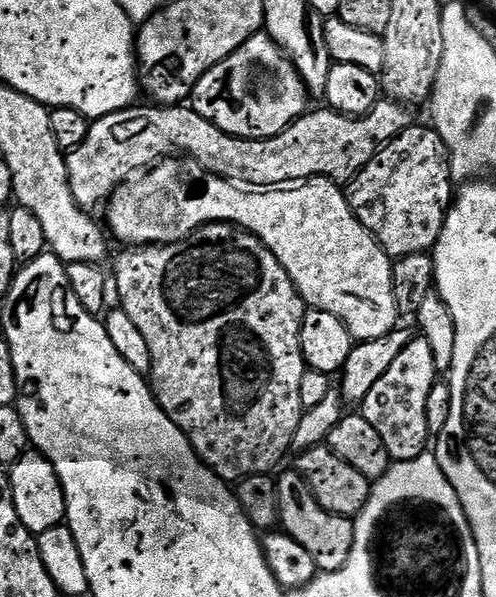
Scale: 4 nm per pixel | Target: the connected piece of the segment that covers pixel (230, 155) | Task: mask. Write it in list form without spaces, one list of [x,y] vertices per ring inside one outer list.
[[[379,99],[362,117],[347,117],[344,113],[335,113],[329,107],[321,107],[315,113],[303,113],[280,135],[269,137],[267,141],[249,141],[220,131],[193,107],[155,107],[146,103],[143,109],[138,108],[121,109],[112,115],[91,120],[88,139],[84,139],[80,147],[66,153],[68,179],[81,209],[101,210],[119,185],[131,180],[139,171],[145,171],[175,155],[185,155],[199,161],[208,172],[246,187],[286,187],[291,183],[305,183],[312,177],[328,177],[331,181],[349,183],[389,141],[396,139],[396,135],[409,129],[412,124],[411,110],[407,106],[397,101]]]

